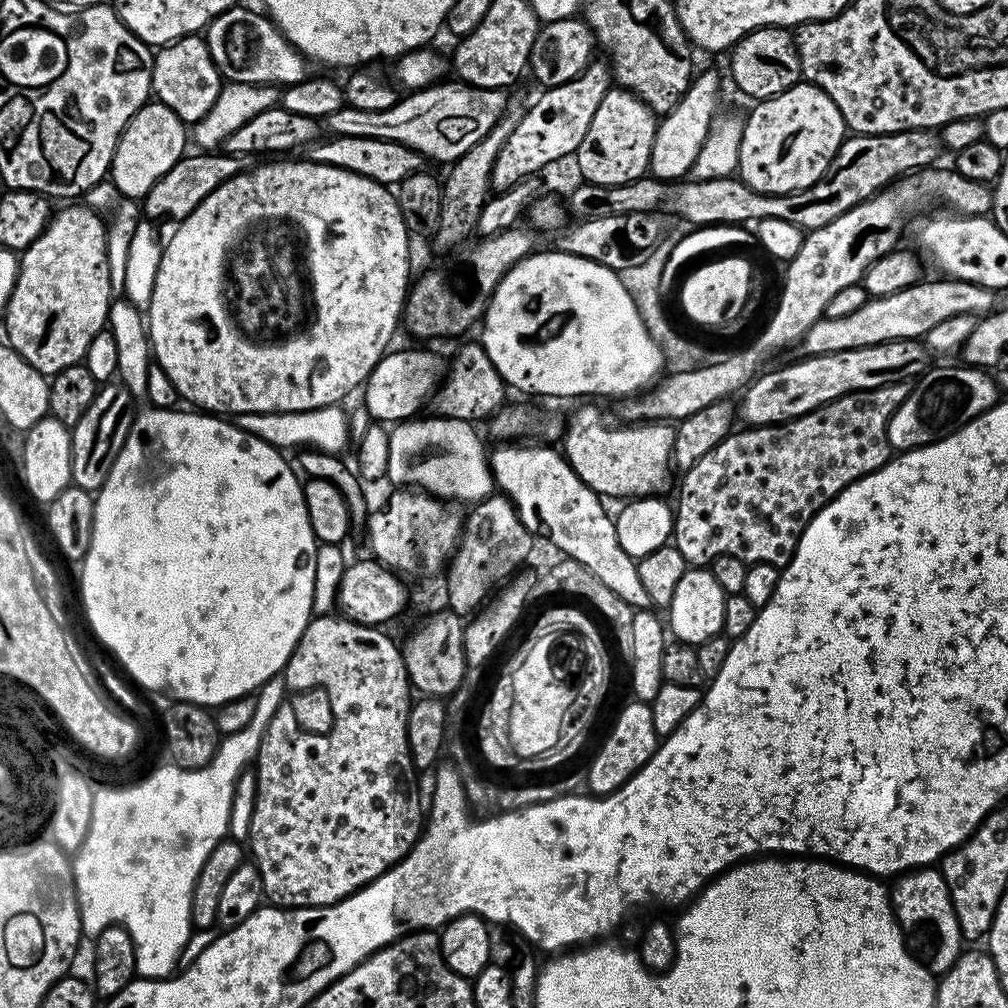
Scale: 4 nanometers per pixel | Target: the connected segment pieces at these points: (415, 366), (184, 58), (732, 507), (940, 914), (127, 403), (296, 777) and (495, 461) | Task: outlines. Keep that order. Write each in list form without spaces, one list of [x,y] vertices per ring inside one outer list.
[[[408,348],[405,352],[389,351],[376,364],[369,374],[364,392],[364,404],[373,416],[373,421],[392,420],[403,422],[411,420],[424,404],[424,399],[431,397],[437,391],[442,377],[446,372],[446,364],[432,352],[419,352],[416,348]]]
[[[193,34],[180,40],[186,46],[170,50],[170,54],[161,47],[155,53],[152,61],[152,90],[157,101],[168,98],[167,102],[172,102],[168,108],[174,110],[176,117],[183,120],[185,125],[195,126],[214,106],[222,87],[222,77],[215,66],[204,66],[212,59],[203,38]]]
[[[900,380],[881,388],[851,392],[784,424],[733,431],[680,476],[680,497],[674,503],[674,543],[682,558],[689,566],[708,566],[719,556],[733,556],[749,566],[787,564],[796,553],[788,522],[788,516],[792,516],[792,484],[840,484],[845,488],[887,464],[894,455],[888,442],[888,423],[912,390],[909,381]]]
[[[921,866],[903,873],[896,882],[890,888],[892,909],[901,928],[911,939],[913,936],[920,947],[915,949],[916,959],[933,974],[949,972],[960,957],[962,937],[943,871],[932,866]]]
[[[108,382],[97,391],[94,402],[90,402],[90,410],[86,410],[86,414],[82,414],[82,418],[70,432],[72,438],[71,483],[75,487],[95,494],[104,485],[110,470],[114,466],[114,462],[118,458],[118,454],[122,450],[122,446],[126,442],[126,438],[130,434],[132,421],[136,418],[137,409],[135,407],[132,408],[132,405],[134,405],[133,396],[124,383]]]
[[[320,614],[309,620],[282,675],[289,693],[317,688],[328,699],[328,720],[332,724],[319,725],[315,729],[316,738],[314,730],[304,734],[302,748],[300,736],[305,723],[302,709],[288,702],[270,718],[254,761],[256,801],[247,838],[256,838],[250,845],[250,854],[258,854],[254,863],[262,866],[264,895],[275,907],[323,908],[325,904],[345,900],[366,884],[379,881],[388,867],[389,871],[411,852],[421,835],[420,796],[406,781],[400,780],[404,768],[413,767],[408,750],[408,667],[398,644],[396,648],[384,630],[359,624],[340,614]]]
[[[500,446],[496,453],[491,453],[490,467],[494,477],[494,484],[503,495],[511,500],[520,520],[526,526],[526,530],[533,534],[539,533],[540,524],[548,531],[550,539],[556,543],[556,548],[569,560],[582,562],[590,574],[598,578],[598,582],[603,582],[605,586],[610,586],[614,590],[617,601],[622,605],[629,604],[632,610],[648,610],[652,608],[649,596],[638,578],[636,560],[618,542],[616,533],[616,521],[604,509],[605,501],[578,474],[573,470],[571,464],[559,451],[552,448],[512,448],[516,446]]]

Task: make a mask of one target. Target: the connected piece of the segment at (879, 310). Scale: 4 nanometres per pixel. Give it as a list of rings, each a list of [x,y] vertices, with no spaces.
[[[925,279],[889,296],[870,298],[861,308],[854,310],[854,314],[846,314],[846,318],[821,318],[805,334],[803,351],[810,356],[820,356],[824,352],[861,348],[863,345],[881,344],[887,340],[915,340],[927,337],[928,332],[934,330],[938,322],[946,322],[946,318],[954,318],[967,312],[988,314],[993,311],[993,289],[984,288],[969,280],[943,279]]]

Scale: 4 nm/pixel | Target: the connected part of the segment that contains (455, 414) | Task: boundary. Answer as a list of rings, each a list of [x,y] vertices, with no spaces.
[[[483,343],[464,344],[457,350],[452,364],[450,360],[450,367],[435,393],[434,412],[435,415],[449,416],[455,420],[477,422],[476,420],[485,419],[484,421],[487,421],[489,417],[499,412],[505,403],[504,391],[506,391],[504,380],[498,374],[494,362],[490,362]]]

